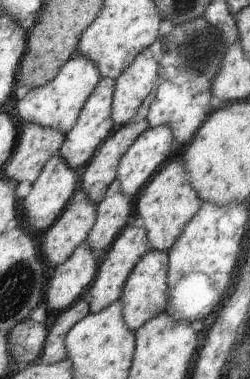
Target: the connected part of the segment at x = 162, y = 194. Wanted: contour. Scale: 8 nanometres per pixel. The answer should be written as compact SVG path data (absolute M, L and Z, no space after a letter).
M172 161L154 175L154 178L144 187L137 202L136 221L147 230L152 250L168 253L181 238L189 222L201 210L203 203L191 183L184 162Z

